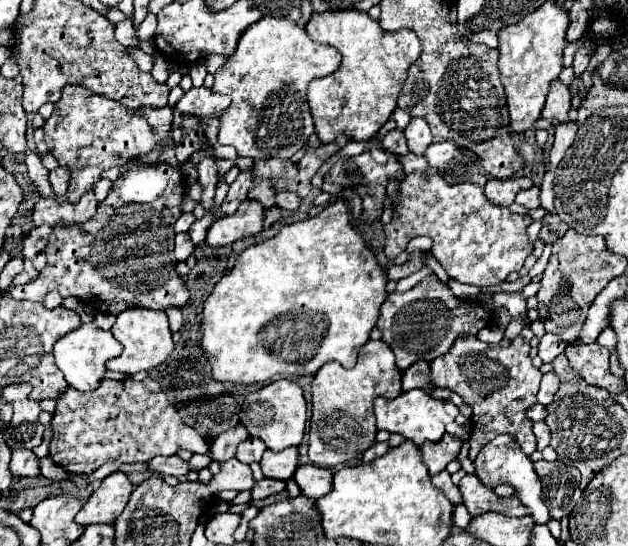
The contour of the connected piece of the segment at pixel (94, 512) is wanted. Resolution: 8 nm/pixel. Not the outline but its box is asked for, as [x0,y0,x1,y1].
[75,471,133,525]

